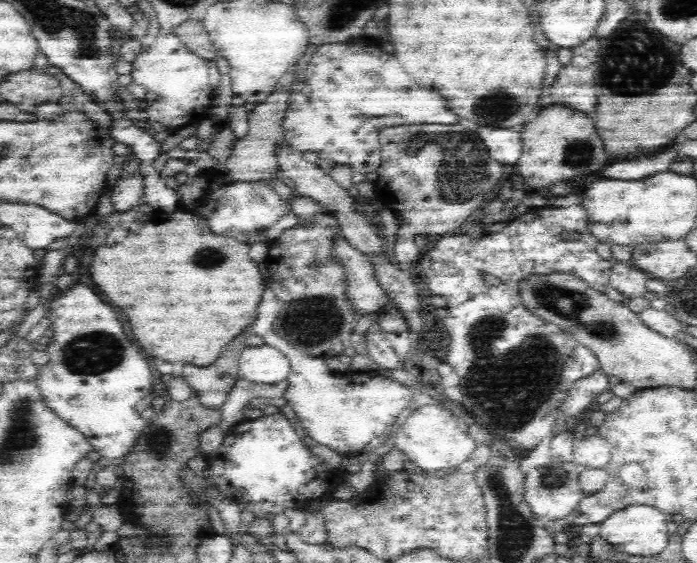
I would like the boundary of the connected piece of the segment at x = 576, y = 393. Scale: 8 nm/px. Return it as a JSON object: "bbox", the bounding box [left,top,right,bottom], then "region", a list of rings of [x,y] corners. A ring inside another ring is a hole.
{"bbox":[557,368,611,417],"region":[[[599,368],[590,376],[575,382],[569,396],[561,405],[557,414],[563,413],[566,416],[576,417],[581,412],[584,412],[600,394],[610,390],[611,385],[608,382],[608,378],[609,376]]]}

